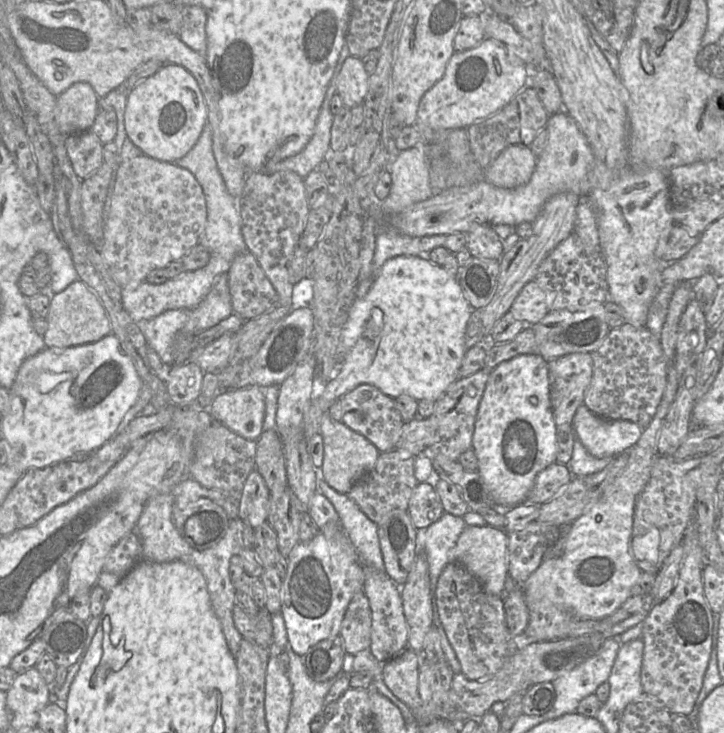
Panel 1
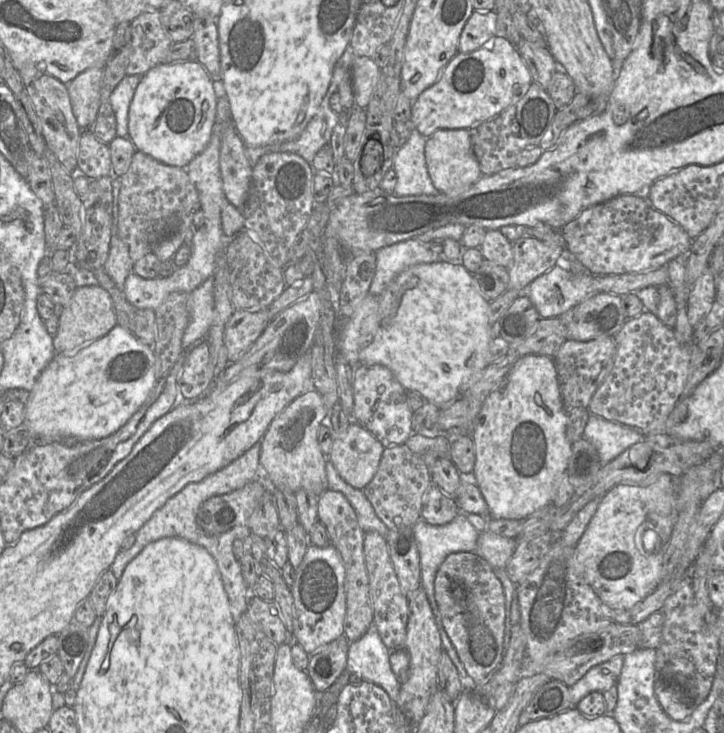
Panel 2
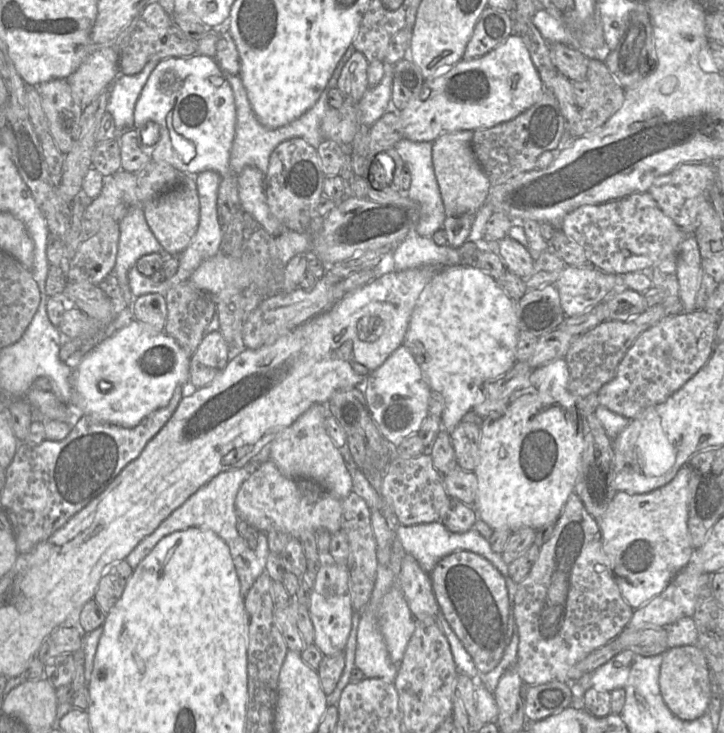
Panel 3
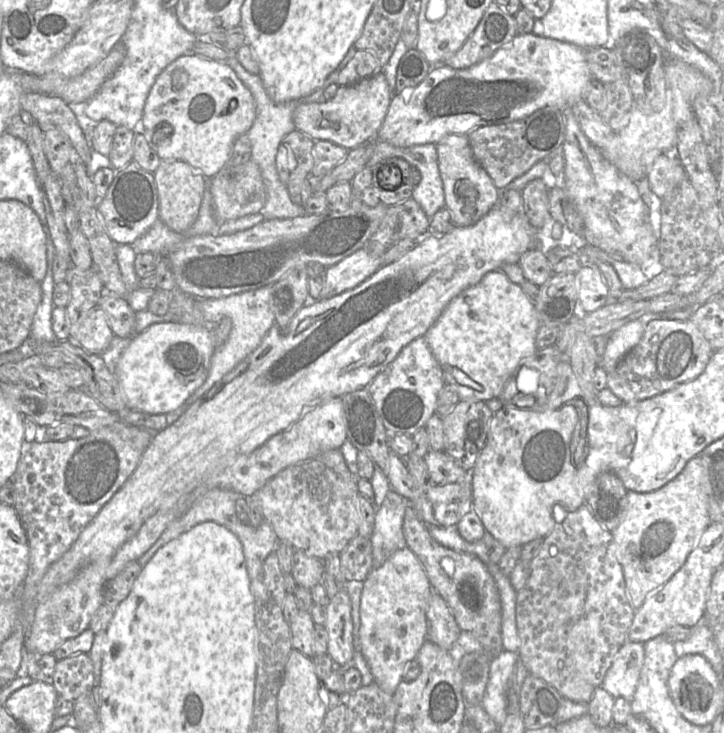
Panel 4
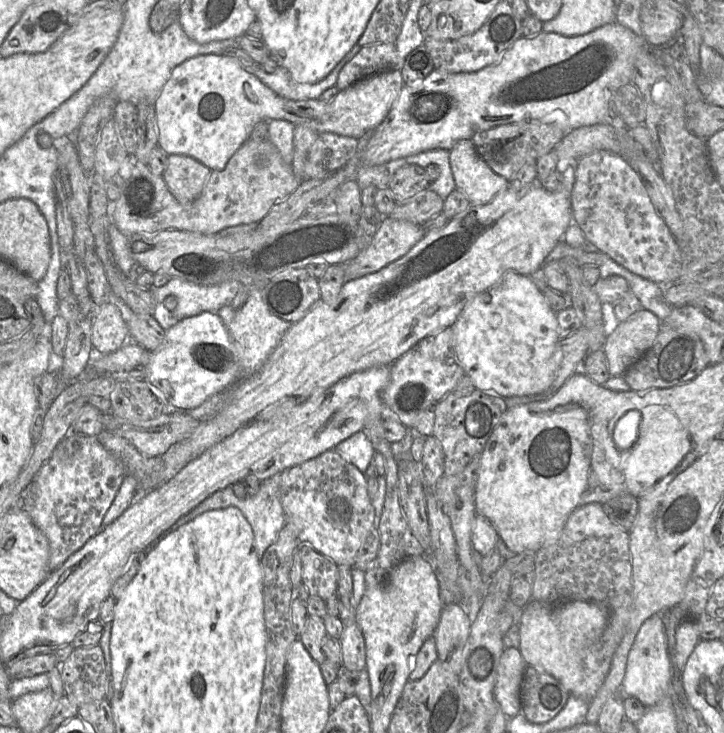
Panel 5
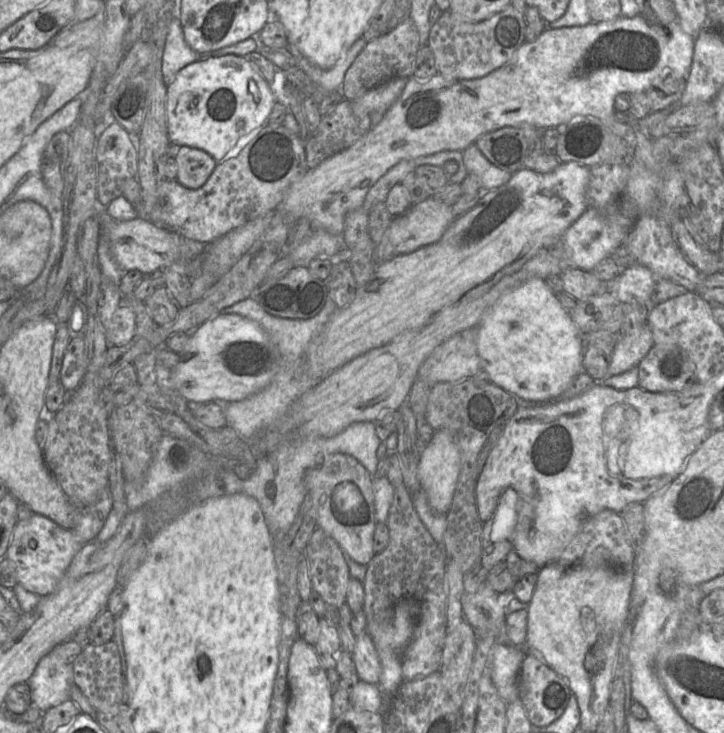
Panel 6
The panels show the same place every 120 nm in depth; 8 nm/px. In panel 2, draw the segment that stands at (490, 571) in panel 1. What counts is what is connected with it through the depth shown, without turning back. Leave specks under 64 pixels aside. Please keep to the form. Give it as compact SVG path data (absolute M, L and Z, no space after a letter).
M489 530L480 532L475 552L495 568L505 568L515 551L516 539L497 535Z

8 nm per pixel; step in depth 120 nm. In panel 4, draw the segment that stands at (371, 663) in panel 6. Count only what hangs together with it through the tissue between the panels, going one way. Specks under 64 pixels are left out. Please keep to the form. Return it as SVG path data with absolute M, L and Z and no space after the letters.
M341 588L326 606L324 628L328 634L327 655L338 668L351 666L355 653L352 608L345 588Z

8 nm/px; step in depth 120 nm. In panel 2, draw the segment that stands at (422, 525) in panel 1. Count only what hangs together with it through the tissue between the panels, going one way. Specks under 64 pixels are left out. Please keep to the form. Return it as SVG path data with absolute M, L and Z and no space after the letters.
M431 484L423 498L421 519L432 525L444 525L459 513L456 500L445 494L437 485Z

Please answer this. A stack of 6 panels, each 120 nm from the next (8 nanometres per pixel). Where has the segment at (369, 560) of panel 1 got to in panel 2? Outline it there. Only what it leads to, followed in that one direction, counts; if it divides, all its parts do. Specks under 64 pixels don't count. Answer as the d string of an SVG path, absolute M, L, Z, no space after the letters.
M330 461L326 463L326 474L328 488L341 492L348 499L356 512L358 523L365 533L376 531L386 537L390 529L376 515L371 502L363 490L354 488L344 481Z

